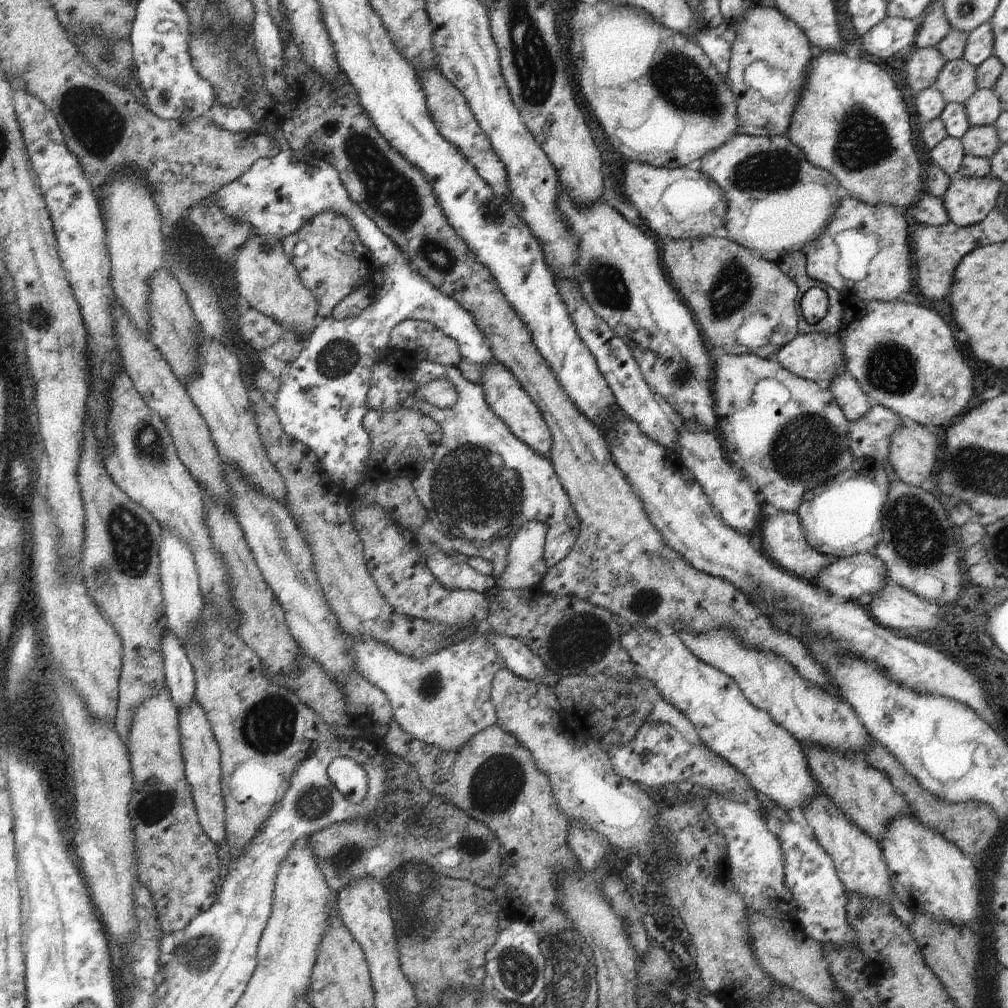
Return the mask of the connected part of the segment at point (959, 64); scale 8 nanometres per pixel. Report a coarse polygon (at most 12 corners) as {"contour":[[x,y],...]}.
{"contour":[[964,59],[945,63],[935,80],[947,103],[976,92],[976,69]]}

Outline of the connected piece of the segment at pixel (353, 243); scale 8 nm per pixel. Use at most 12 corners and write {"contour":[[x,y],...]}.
{"contour":[[324,211],[281,241],[318,321],[377,260],[350,220]]}

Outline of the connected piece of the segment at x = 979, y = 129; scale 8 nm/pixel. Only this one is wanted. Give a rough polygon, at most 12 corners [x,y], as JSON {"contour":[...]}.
{"contour":[[994,125],[971,126],[965,155],[989,159],[1002,146]]}

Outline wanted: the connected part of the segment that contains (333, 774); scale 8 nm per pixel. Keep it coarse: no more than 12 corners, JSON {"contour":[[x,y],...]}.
{"contour":[[348,757],[327,768],[332,784],[350,802],[367,791],[367,774]]}

